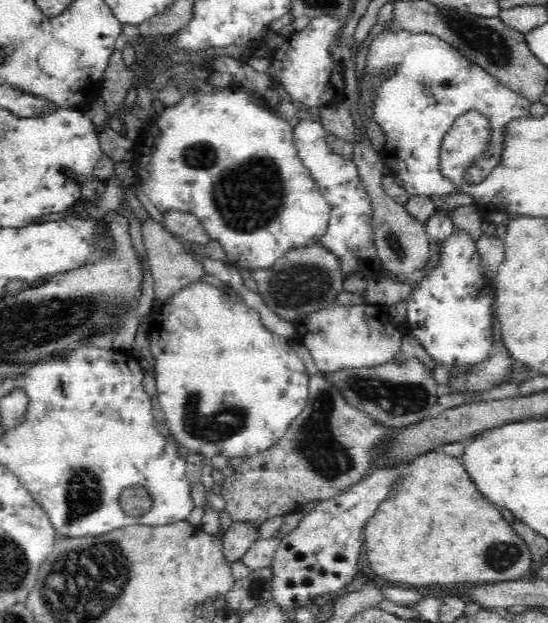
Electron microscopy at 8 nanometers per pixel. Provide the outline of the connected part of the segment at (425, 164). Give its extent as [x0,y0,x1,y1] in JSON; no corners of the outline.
[365,30,532,197]

